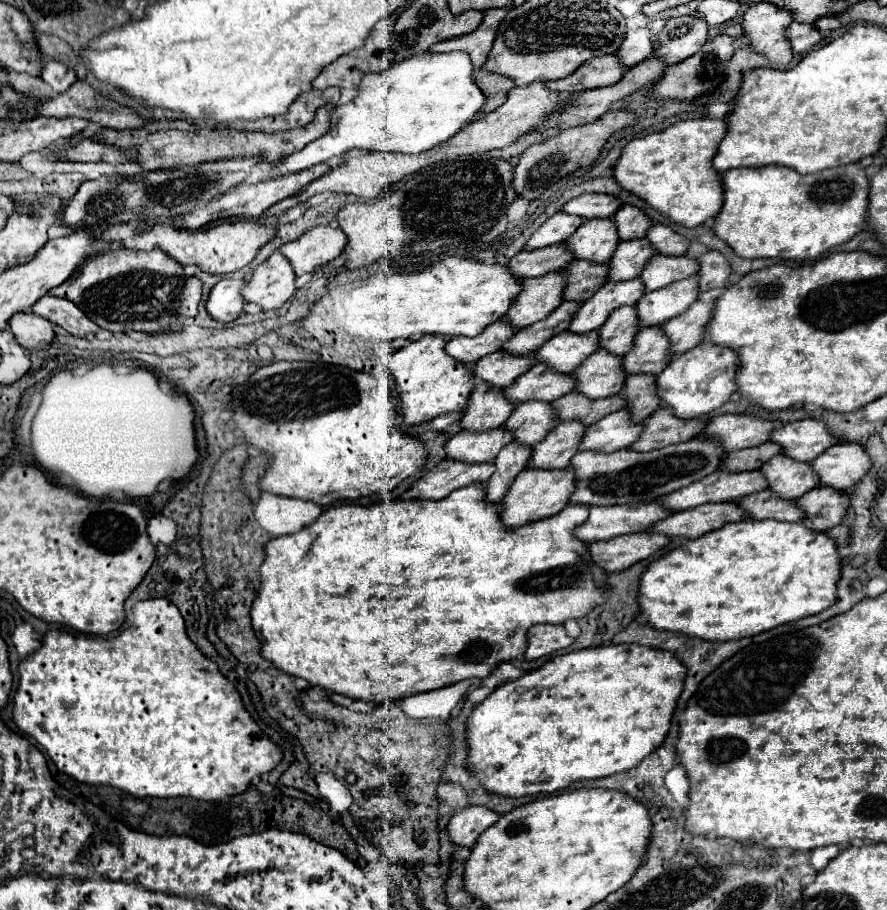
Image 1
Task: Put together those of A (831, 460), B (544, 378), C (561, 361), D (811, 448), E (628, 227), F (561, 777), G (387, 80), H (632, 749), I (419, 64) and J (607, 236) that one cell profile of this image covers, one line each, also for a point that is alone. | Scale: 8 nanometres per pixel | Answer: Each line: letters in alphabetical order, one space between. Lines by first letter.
A
B
C
D
E
F H
G I
J

